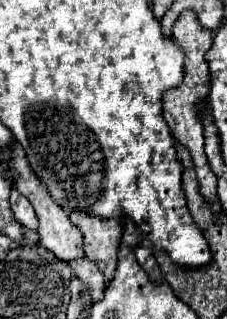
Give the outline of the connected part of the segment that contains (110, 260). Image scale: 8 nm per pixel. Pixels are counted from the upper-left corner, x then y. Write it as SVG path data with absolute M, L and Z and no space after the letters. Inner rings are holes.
M71 212L71 222L79 226L85 238L85 254L99 266L105 280L111 280L117 268L117 254L123 236L123 224L119 220L105 220L87 216L83 212Z

